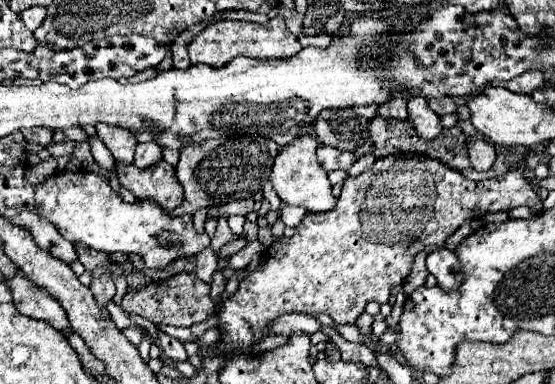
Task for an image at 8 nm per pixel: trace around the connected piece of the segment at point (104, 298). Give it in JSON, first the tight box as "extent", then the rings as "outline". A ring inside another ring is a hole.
{"extent":[89,271,115,305],"outline":[[[111,271],[99,275],[99,277],[93,277],[91,281],[91,287],[89,287],[95,295],[95,301],[99,305],[105,305],[107,301],[111,301],[111,297],[115,295],[115,283],[111,279]]]}

